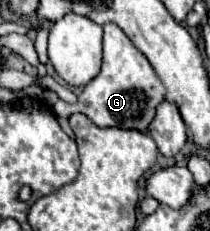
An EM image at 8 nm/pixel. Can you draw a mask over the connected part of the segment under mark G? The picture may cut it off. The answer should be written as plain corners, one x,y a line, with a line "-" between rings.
116,23
102,25
104,29
104,59
102,71
84,87
75,104
59,99
53,106
59,117
68,118
72,113
84,113
98,127
122,127
148,131
154,119
156,105
164,99
164,85
154,73
150,61
132,45
126,33

